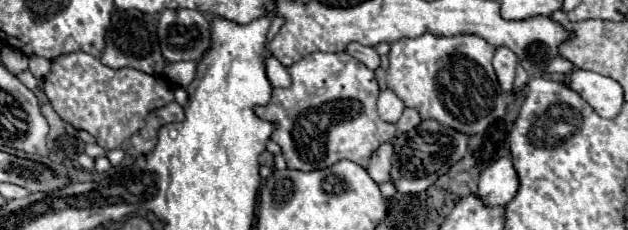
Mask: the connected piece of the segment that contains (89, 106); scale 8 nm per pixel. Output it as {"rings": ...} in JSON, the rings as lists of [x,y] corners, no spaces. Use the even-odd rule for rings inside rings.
{"rings":[[[75,51],[75,53],[55,57],[51,61],[51,73],[43,81],[43,91],[49,97],[53,109],[61,115],[61,119],[69,121],[75,129],[85,129],[87,133],[91,133],[95,137],[95,141],[105,151],[119,149],[125,139],[129,139],[133,133],[137,133],[143,127],[145,115],[149,111],[153,111],[157,107],[163,107],[165,103],[173,101],[173,91],[163,81],[163,77],[147,75],[139,69],[127,69],[127,67],[125,69],[111,69],[111,67],[103,65],[97,57],[87,55],[83,51]]]}

